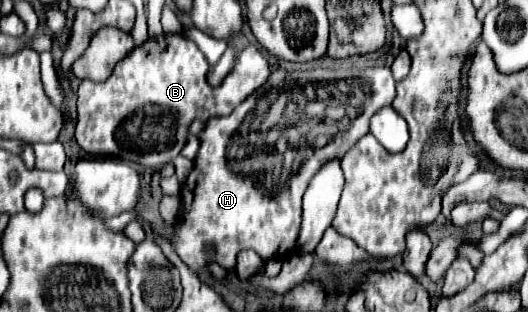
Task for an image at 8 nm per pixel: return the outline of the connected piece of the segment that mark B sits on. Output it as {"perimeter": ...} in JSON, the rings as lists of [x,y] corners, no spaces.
{"perimeter":[[[163,35],[161,39],[145,41],[143,45],[135,47],[131,55],[127,55],[115,65],[107,81],[95,83],[85,79],[79,85],[79,91],[77,91],[79,121],[75,129],[77,143],[91,155],[109,155],[123,161],[135,161],[145,167],[155,167],[155,165],[173,161],[185,147],[187,127],[197,115],[201,121],[207,121],[209,117],[215,117],[215,115],[229,115],[241,101],[245,101],[245,97],[249,97],[255,89],[259,89],[267,81],[271,73],[271,65],[257,47],[249,45],[239,55],[235,67],[229,71],[229,75],[219,85],[219,89],[207,83],[207,71],[209,71],[209,63],[205,55],[199,51],[199,47],[193,41],[185,39],[183,35]]]}

